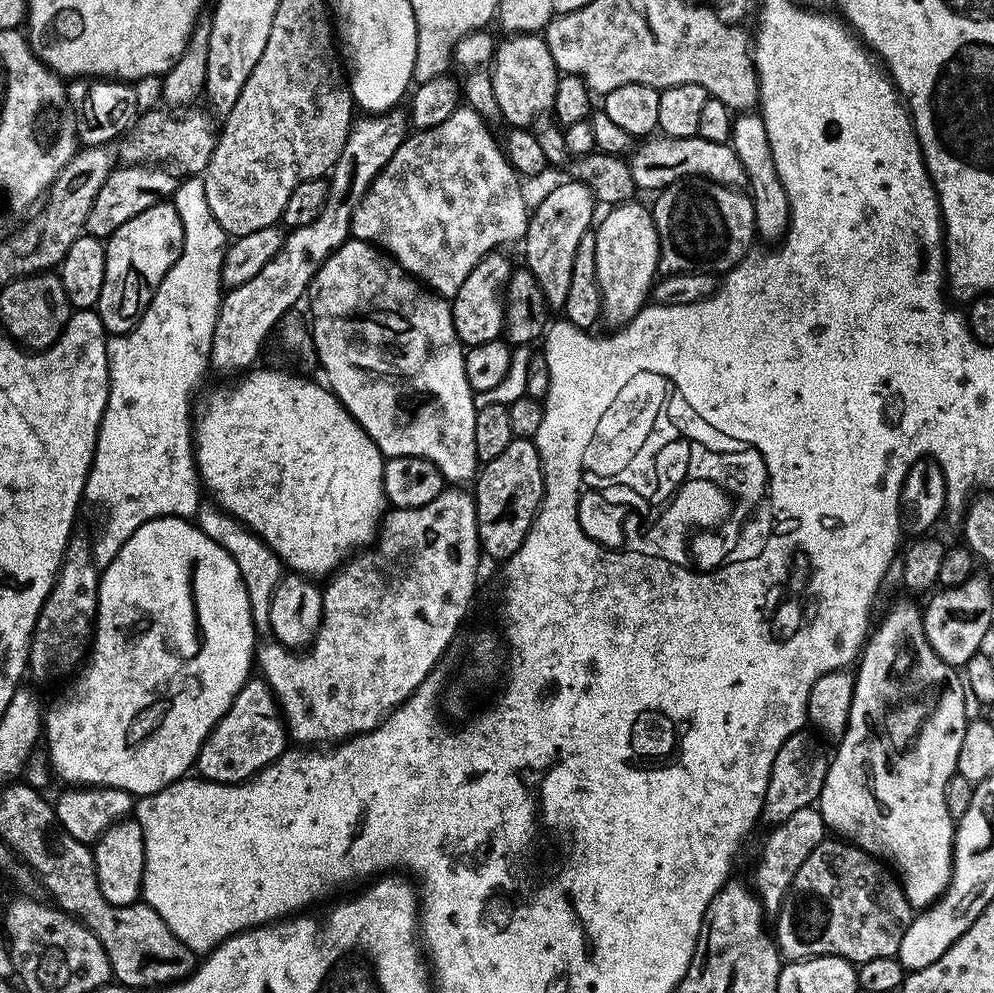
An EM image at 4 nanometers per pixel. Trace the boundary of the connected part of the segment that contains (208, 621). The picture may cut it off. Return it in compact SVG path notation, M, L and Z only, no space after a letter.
M163 516L157 520L146 522L126 538L122 550L100 572L100 588L96 599L96 623L90 641L90 651L83 665L84 673L80 681L68 692L68 700L47 709L42 720L42 736L48 740L48 760L52 768L68 786L95 786L97 788L121 788L132 793L133 797L150 796L153 792L161 792L167 784L181 779L187 768L191 769L196 762L196 755L201 746L214 730L214 726L224 717L226 710L234 702L238 690L250 678L248 671L253 671L254 657L258 647L258 629L252 621L250 598L246 594L246 586L242 582L242 574L238 566L234 566L234 558L214 538L207 536L191 519L183 516Z

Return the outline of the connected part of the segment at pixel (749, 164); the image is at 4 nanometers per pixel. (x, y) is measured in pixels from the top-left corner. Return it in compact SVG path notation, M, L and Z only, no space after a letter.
M744 110L733 115L730 143L734 154L738 154L738 162L742 162L746 188L754 206L756 236L759 239L772 240L768 242L783 240L788 232L790 202L786 198L782 178L778 178L778 166L774 166L774 150L770 150L770 137L766 135L766 122L759 111Z

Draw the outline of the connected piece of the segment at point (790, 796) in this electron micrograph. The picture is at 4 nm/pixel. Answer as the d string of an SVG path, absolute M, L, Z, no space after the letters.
M801 730L786 738L786 742L782 742L782 750L778 750L774 758L770 782L766 786L762 820L763 823L768 823L768 826L786 822L790 814L803 808L811 808L819 801L820 791L826 782L830 756L827 751L824 753L823 746L815 738L817 739L811 731Z

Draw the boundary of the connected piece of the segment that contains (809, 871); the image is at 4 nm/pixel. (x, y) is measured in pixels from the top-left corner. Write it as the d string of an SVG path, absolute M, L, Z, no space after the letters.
M825 838L825 840L813 850L810 858L806 858L806 862L802 862L798 874L794 874L794 882L790 882L788 893L784 896L784 903L780 905L780 911L775 917L776 932L774 928L774 939L781 953L783 953L789 961L806 960L809 956L841 956L842 959L859 966L870 962L874 958L896 956L902 946L902 934L906 934L908 925L912 923L913 919L914 910L906 898L903 883L901 883L873 853L864 852L861 848L857 848L856 845L849 844L840 838Z

